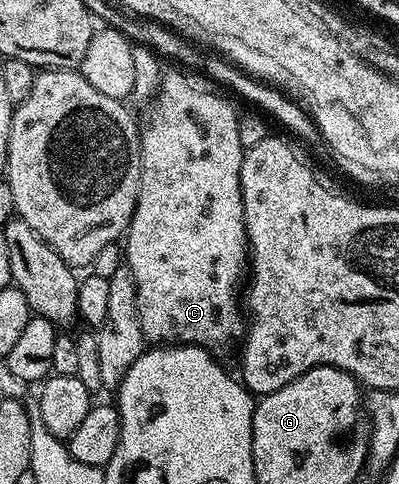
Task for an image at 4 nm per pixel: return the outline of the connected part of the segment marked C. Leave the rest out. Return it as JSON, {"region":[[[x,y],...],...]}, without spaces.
{"region":[[[171,72],[175,73],[160,76],[151,110],[141,121],[141,187],[125,234],[125,267],[136,287],[140,327],[148,342],[200,345],[218,351],[245,333],[239,280],[248,272],[249,250],[239,178],[245,152],[239,134],[240,114],[226,96],[194,89],[186,72]]]}

